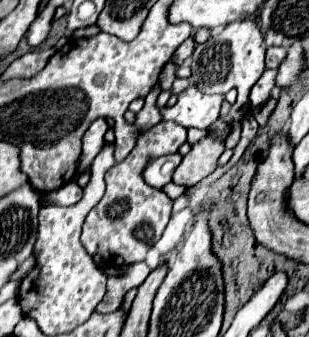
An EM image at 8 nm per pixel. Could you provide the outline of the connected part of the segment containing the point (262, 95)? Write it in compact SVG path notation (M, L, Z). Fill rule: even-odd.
M266 70L262 74L262 78L252 86L252 92L250 92L250 112L254 108L266 104L266 100L270 100L270 92L276 86L276 76L278 76L278 70Z

